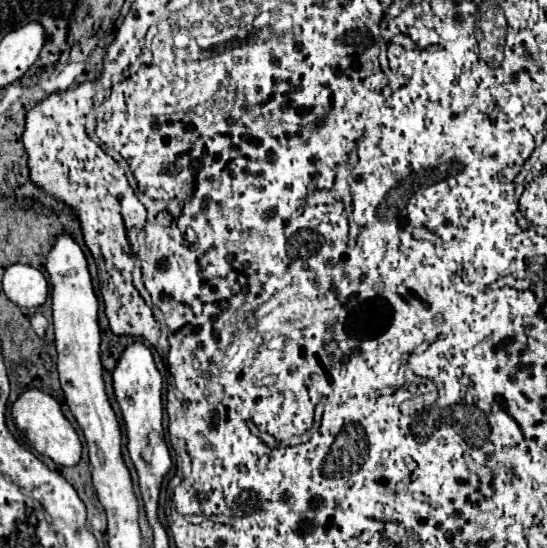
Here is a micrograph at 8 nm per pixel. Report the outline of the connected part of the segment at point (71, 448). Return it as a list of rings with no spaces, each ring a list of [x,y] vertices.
[[[37,388],[25,390],[11,406],[11,416],[17,426],[17,430],[27,438],[29,446],[33,446],[39,454],[49,456],[59,466],[75,466],[81,458],[81,442],[71,426],[71,422],[63,416],[57,400],[49,396],[47,392],[41,392]]]

